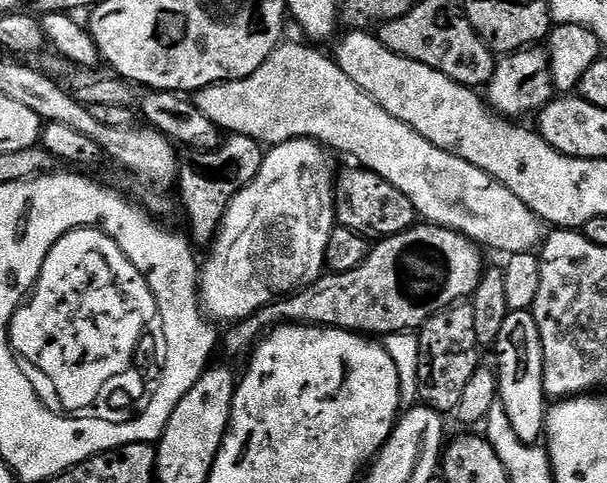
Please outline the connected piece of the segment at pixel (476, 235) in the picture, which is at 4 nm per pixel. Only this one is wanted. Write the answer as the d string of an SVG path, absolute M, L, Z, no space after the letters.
M281 43L250 75L237 81L224 81L221 85L211 85L200 89L194 95L194 103L210 123L228 135L249 137L263 143L265 146L281 145L287 141L315 141L329 150L337 149L340 153L349 153L353 162L359 163L363 168L376 173L386 183L398 187L410 203L414 203L417 214L425 222L441 225L469 237L477 246L489 245L503 255L513 253L530 253L541 244L542 222L518 195L514 195L498 179L491 177L486 171L466 163L458 155L430 143L418 131L414 131L406 123L394 119L394 115L387 113L370 95L363 93L338 67L331 56L319 53L319 48L311 44L287 45Z

